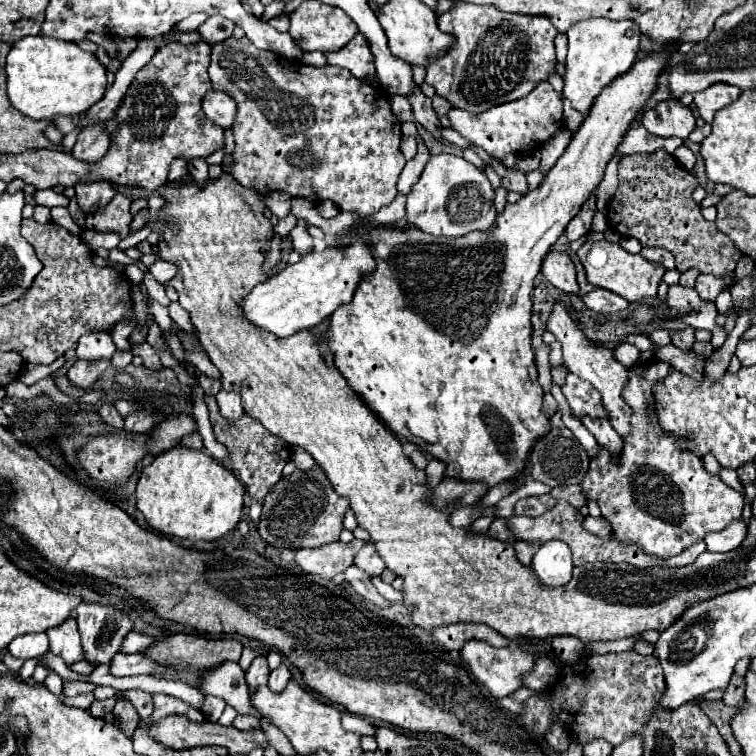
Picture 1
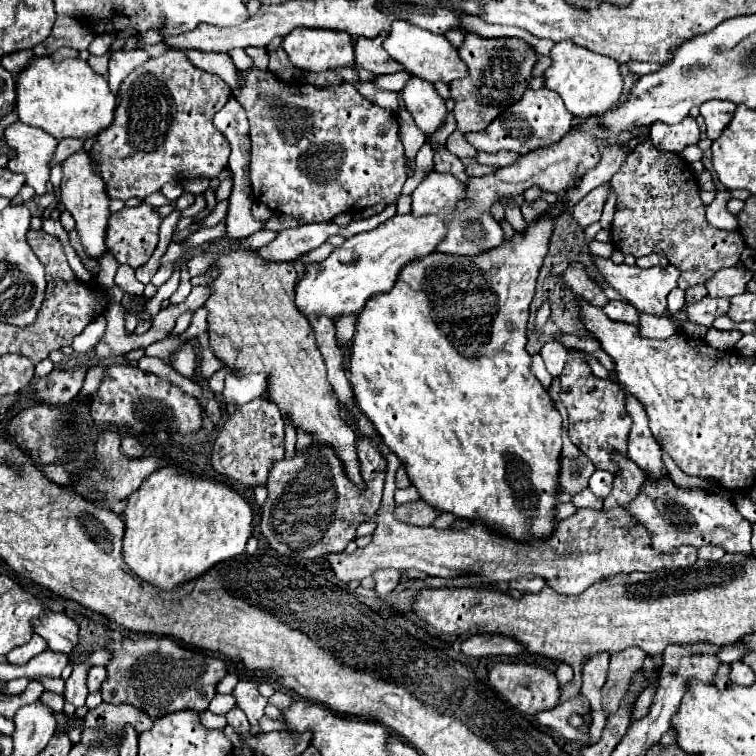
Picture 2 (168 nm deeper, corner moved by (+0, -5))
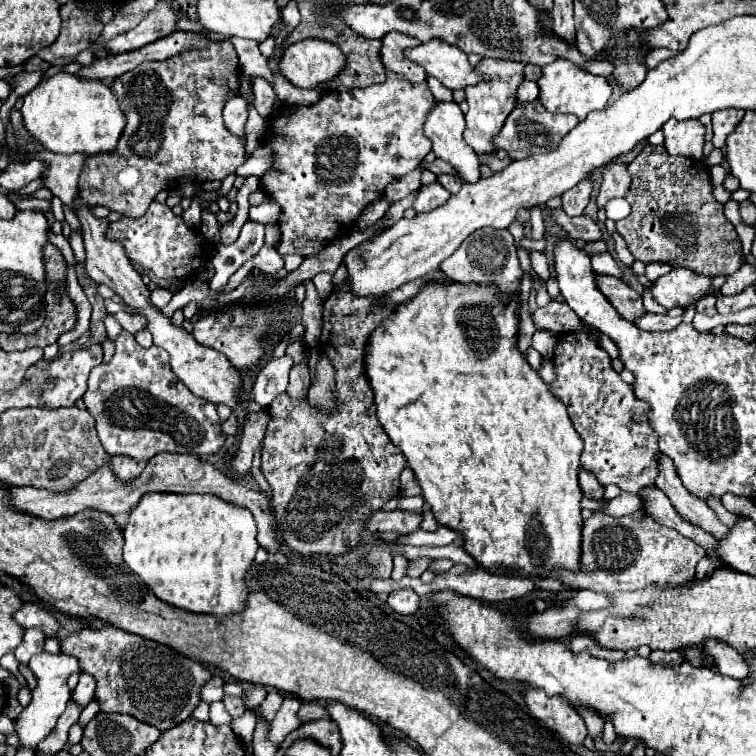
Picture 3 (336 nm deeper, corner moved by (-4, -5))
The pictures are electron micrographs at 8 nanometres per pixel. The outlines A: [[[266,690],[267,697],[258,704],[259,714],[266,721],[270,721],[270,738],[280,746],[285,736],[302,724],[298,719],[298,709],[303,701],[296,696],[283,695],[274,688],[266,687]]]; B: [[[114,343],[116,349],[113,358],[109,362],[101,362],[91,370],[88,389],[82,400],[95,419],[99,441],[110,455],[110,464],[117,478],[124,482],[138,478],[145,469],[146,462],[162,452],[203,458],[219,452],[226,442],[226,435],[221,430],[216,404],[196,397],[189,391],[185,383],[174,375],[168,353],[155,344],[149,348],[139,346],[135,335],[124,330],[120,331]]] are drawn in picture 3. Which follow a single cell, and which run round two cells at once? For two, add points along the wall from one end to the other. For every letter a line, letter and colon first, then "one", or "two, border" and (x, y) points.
A: two, border (284, 695), (280, 706), (270, 721)
B: two, border (110, 456), (126, 454), (145, 462)

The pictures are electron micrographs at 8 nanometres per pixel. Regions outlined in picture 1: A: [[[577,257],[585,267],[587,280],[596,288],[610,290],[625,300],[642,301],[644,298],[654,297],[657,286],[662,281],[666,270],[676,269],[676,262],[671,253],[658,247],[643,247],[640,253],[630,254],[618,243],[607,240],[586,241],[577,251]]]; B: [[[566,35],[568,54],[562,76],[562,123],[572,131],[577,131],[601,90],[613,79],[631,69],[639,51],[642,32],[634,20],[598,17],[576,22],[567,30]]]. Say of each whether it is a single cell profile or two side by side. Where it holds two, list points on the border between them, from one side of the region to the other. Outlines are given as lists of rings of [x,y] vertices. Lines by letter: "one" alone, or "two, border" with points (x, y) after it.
A: two, border (640, 252), (649, 261), (660, 263), (666, 269)
B: two, border (562, 97), (564, 96), (576, 109), (584, 114)

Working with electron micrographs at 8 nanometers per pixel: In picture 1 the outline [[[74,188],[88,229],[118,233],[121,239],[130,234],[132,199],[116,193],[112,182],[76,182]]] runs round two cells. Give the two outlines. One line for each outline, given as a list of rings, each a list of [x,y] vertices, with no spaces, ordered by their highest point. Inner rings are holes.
[[[109,181],[76,182],[74,188],[74,197],[82,213],[98,210],[108,204],[116,194],[112,182]]]
[[[116,193],[113,199],[105,206],[84,213],[85,226],[90,230],[113,232],[121,235],[121,239],[130,234],[131,201],[121,193]]]

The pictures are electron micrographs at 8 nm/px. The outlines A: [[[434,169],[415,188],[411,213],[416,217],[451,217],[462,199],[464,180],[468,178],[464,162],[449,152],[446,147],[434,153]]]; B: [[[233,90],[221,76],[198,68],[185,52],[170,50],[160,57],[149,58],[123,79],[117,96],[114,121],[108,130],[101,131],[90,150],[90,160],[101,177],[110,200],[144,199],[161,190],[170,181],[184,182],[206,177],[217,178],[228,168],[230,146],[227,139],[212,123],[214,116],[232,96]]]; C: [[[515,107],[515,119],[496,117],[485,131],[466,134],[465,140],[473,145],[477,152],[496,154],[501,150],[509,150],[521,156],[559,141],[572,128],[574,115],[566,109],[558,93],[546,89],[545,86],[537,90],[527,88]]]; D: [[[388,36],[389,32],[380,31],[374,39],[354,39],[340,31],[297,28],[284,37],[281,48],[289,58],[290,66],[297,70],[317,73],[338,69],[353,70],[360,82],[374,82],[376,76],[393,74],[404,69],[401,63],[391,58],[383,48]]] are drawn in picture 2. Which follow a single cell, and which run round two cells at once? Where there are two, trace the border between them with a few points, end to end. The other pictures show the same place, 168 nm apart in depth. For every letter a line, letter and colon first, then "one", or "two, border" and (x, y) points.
A: two, border (431, 170), (438, 173), (449, 173), (463, 182)
B: one
C: one
D: two, border (355, 39), (353, 48), (355, 61), (364, 68), (367, 68), (375, 76)

